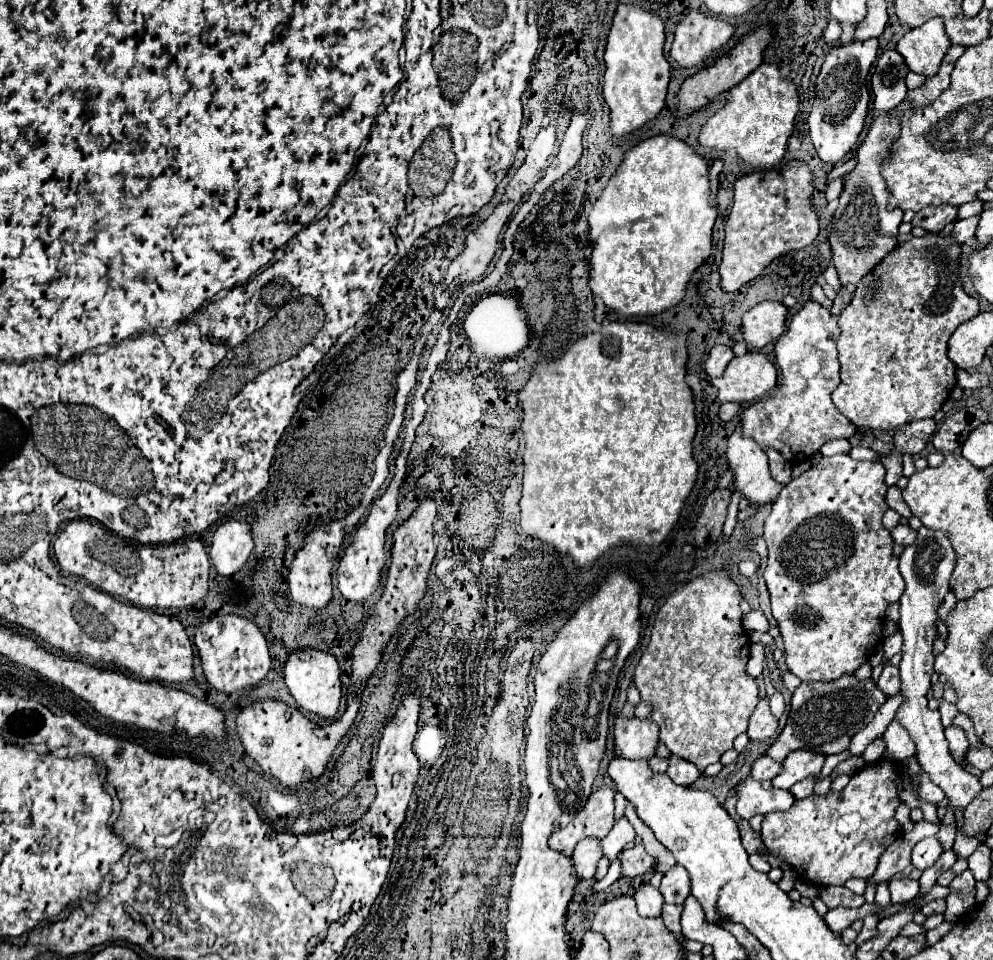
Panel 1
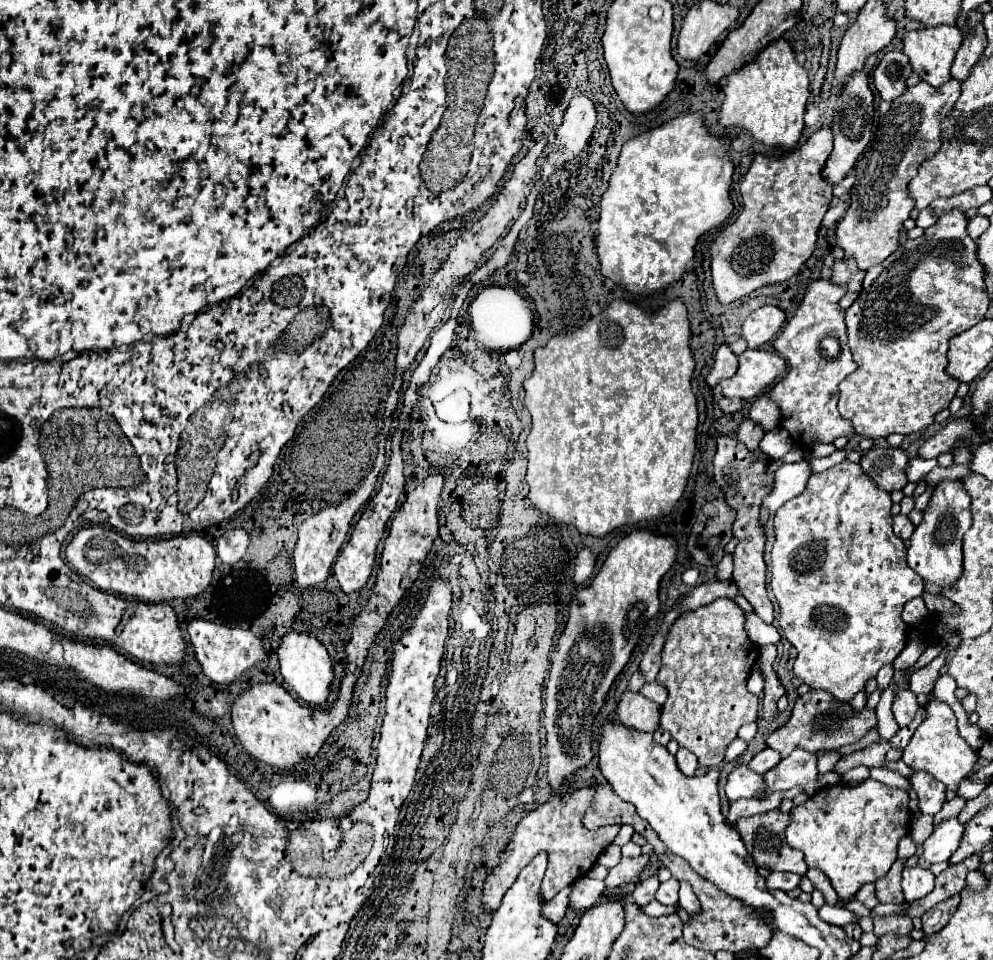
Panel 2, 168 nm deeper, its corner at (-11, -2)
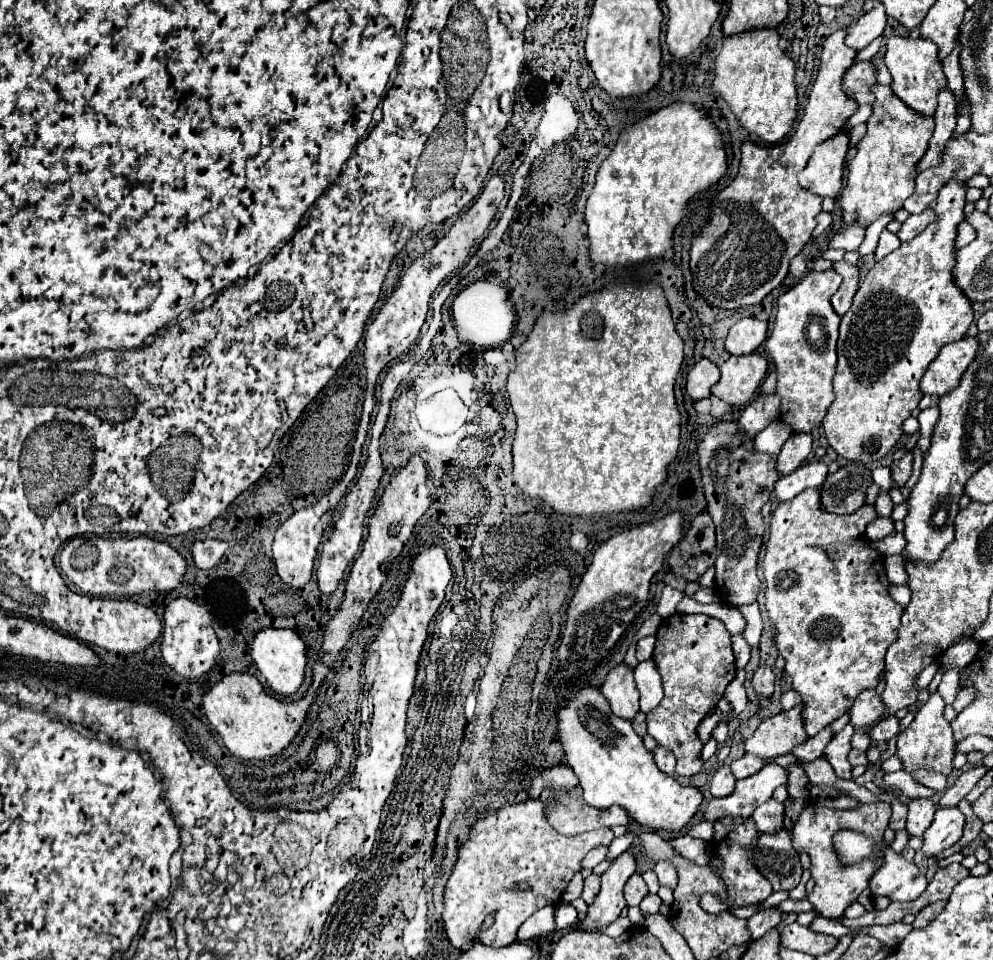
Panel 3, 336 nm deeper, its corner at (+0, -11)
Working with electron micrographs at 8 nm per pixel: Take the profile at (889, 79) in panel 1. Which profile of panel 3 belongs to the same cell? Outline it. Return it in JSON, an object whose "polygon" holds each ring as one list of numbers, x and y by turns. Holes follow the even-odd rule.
{"polygon":[[861,61,851,65,851,71,847,71,843,79,843,89,859,103,859,105,873,105,875,95,871,93,871,87,877,85,877,67,871,61]]}

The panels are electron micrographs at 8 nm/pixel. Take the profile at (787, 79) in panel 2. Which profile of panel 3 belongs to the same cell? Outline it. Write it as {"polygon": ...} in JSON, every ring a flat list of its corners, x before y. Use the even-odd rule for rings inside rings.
{"polygon":[[757,29,727,37,715,59,715,67,713,91,729,105,731,113,751,135,765,143,779,143,789,135,797,117,795,63,779,49,775,29]]}

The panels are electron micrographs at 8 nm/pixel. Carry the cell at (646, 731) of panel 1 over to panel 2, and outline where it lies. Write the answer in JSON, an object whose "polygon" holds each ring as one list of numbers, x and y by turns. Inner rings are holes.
{"polygon":[[626,690,618,702,616,714,622,724,646,732,654,732,660,724,660,706,654,706,654,702,644,698,640,692]]}

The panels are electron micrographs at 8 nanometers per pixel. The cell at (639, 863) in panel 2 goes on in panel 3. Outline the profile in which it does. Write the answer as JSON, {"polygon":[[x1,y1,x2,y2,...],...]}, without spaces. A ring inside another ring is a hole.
{"polygon":[[589,875,587,879,585,879,585,889,583,889,583,899,587,901,587,903,593,903,593,899,597,897,597,893,599,893,599,889,601,889,601,875]]}

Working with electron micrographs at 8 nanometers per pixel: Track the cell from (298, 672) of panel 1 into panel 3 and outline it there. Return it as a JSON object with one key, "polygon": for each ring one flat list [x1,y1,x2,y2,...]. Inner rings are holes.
{"polygon":[[263,629,255,635,251,657,261,671,261,675,267,679,271,689,277,695,289,697,295,695,303,681,305,681,305,665,307,665,307,649,305,643,299,639,299,635,291,629]]}

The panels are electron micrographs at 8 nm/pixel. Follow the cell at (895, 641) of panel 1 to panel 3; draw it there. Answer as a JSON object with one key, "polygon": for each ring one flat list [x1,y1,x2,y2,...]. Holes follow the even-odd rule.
{"polygon":[[875,689,863,691,863,693,855,699,855,703,853,703,849,715,851,715,851,721,849,721,849,723,851,723,853,727,867,727,867,725,871,725,873,721,883,719,883,703,881,703,877,691,875,691]]}

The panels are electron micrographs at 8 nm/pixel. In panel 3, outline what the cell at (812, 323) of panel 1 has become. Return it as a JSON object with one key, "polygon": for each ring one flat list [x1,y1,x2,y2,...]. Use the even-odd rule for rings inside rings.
{"polygon":[[833,269,821,273,811,271,805,279,801,279,795,287,783,293,777,301,775,327,765,341,765,351,771,355,777,371,775,395,781,399,779,419,787,423,793,433,811,433,813,429,817,429,823,417,827,415,829,403,833,401,831,379,835,375,835,365,837,365,835,343,837,343,837,329,841,317,833,311,831,297,835,295,841,279,843,277],[813,323,817,323,823,331,823,339,825,339,823,351,817,351,807,335]]}

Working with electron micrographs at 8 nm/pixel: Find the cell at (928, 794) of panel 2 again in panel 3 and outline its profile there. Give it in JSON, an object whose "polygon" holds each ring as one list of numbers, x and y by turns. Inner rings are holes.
{"polygon":[[911,799,907,803,909,817,907,817,907,831,911,835,923,835,925,827,931,825,931,819,935,815,935,805,929,799]]}

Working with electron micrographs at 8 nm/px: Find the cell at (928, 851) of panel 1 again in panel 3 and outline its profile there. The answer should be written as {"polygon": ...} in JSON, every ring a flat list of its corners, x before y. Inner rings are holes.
{"polygon":[[957,807,937,809,933,823,923,833,921,853,925,859,935,859,941,851,951,849,963,837,965,815]]}

